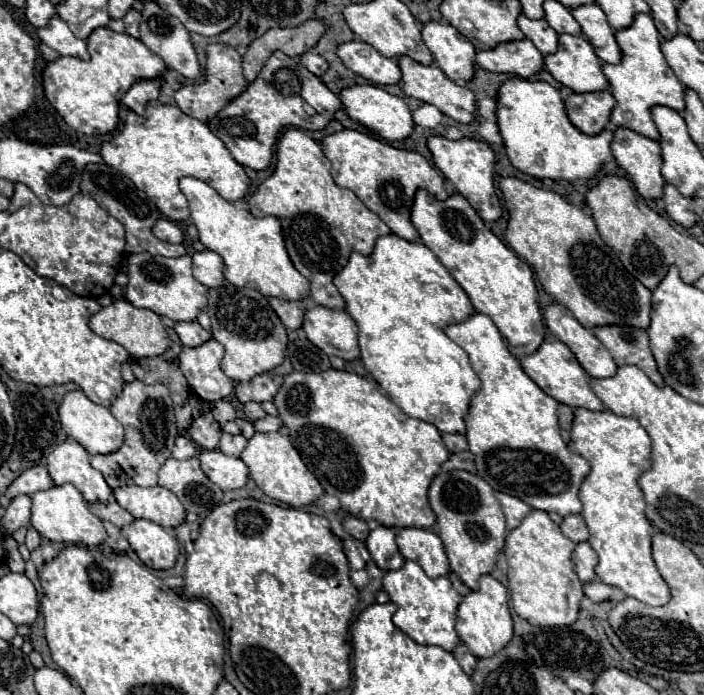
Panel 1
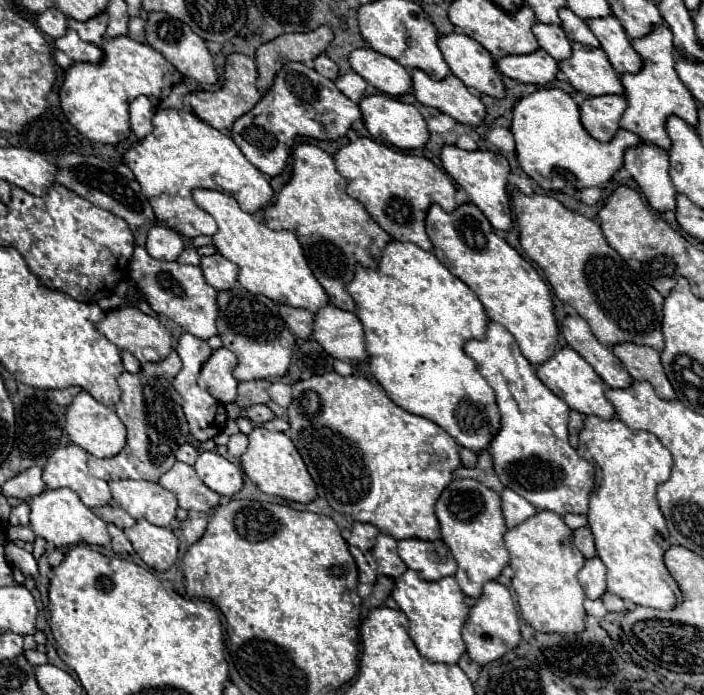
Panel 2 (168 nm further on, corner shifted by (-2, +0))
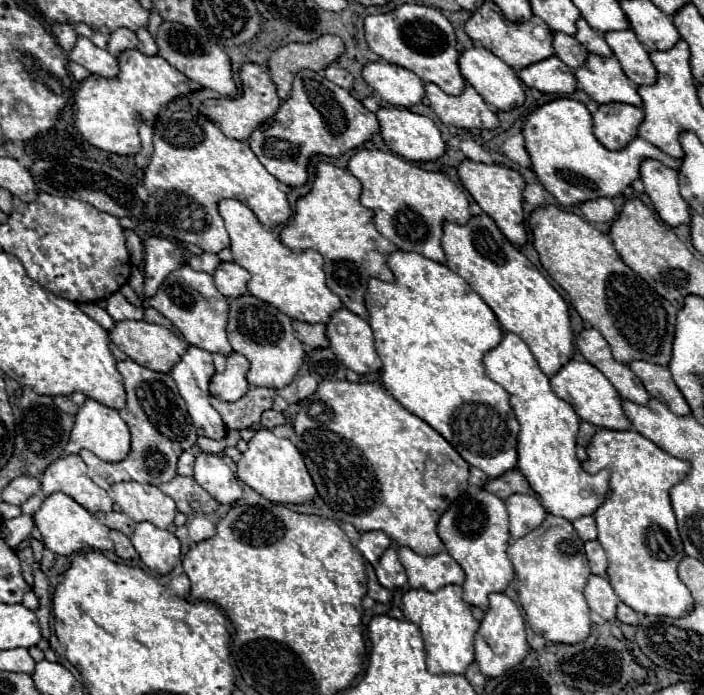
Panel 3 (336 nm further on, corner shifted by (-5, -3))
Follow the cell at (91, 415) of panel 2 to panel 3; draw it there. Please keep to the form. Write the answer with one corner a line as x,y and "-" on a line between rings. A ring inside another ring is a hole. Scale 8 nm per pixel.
88,398
76,414
74,428
72,428
70,440
66,444
66,454
78,454
82,448
94,452
100,460
120,462
130,452
130,430
128,430
126,422
120,418
120,414
116,410

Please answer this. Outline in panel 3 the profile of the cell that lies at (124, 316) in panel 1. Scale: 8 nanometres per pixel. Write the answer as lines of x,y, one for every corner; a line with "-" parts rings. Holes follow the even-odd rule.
122,320
116,322
116,326
110,330
110,340
136,364
154,370
154,372
170,372
172,366
182,358
184,350
188,348
188,344
184,340
180,340
174,332
170,332
164,326
158,324
150,324
144,320

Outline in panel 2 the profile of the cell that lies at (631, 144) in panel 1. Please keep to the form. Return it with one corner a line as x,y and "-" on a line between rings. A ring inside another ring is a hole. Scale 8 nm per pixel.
639,143
625,151
623,161
623,167
637,181
655,211
675,209
677,191
669,177
669,155
665,149
651,143

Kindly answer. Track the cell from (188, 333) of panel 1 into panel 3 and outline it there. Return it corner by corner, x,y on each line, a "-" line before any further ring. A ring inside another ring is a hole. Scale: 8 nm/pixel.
190,346
186,350
186,354
176,362
176,366
172,368
170,376
174,378
174,382
176,382
178,390
180,390
180,396
186,402
186,408
188,408
188,414
192,416
192,422
196,426
196,432
200,436
208,436
212,440
222,440
226,436
226,426
224,426
220,414
212,408
212,404
208,400
208,384
210,384
210,378
214,376
212,354
196,348
196,346

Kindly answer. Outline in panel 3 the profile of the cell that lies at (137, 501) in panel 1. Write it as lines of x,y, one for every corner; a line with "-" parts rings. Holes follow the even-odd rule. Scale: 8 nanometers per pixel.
118,482
108,490
110,498
134,522
150,522
168,528
176,516
176,504
158,486
140,482

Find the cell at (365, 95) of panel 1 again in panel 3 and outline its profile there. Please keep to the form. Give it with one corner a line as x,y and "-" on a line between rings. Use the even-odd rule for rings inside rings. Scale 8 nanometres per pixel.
380,108
376,116
380,122
380,134
386,146
392,152
396,152
400,158
408,162
430,162
430,160
440,158
446,152
446,142
442,140
440,130
430,118
414,114
406,108

